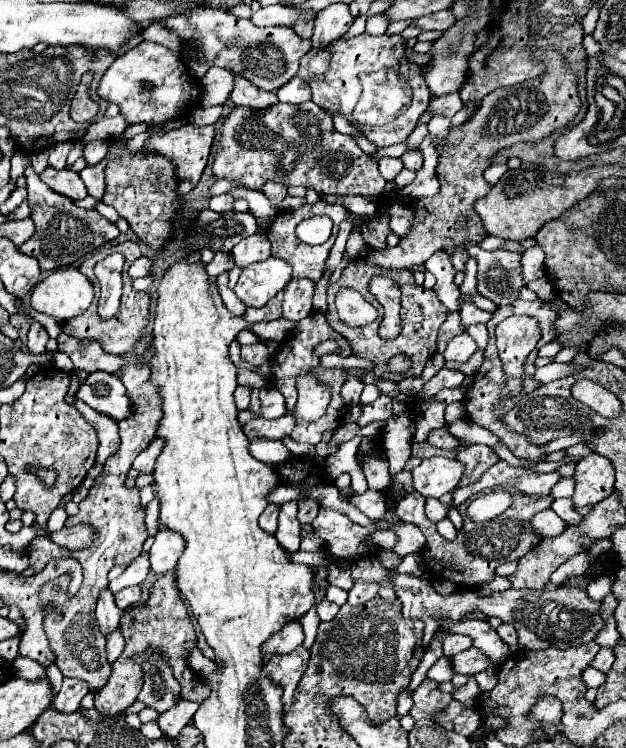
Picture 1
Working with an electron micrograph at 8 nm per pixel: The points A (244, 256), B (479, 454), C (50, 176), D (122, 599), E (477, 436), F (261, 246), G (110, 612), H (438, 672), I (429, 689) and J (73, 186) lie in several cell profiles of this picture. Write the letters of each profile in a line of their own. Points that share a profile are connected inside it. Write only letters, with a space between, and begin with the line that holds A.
A F
B
C J
D
E
G
H
I

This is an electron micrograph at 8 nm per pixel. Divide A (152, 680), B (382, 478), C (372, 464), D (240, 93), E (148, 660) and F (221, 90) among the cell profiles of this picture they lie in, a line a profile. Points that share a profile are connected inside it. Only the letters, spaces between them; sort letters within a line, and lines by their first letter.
A E
B C
D
F

